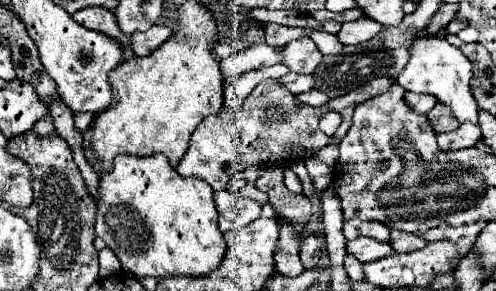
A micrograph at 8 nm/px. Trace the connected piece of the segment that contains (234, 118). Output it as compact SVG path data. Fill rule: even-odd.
M379 77L379 79L373 79L371 83L359 87L357 91L329 99L323 107L305 105L305 107L297 109L295 95L291 91L287 91L287 87L283 87L281 83L263 81L245 99L241 111L237 111L237 113L221 111L217 115L207 117L205 121L201 121L201 125L191 135L189 149L187 149L185 157L177 165L177 173L183 177L199 177L199 179L207 181L215 191L221 191L227 187L227 181L235 173L243 171L249 165L293 163L293 161L297 161L297 147L303 147L303 151L305 151L303 157L311 157L321 147L325 147L329 141L327 135L321 133L317 127L317 121L327 111L337 111L343 117L343 123L335 132L336 138L342 139L352 125L353 109L359 103L387 91L387 87L391 87L391 83L393 83L391 77ZM297 121L313 121L313 125L305 125L305 127L297 129Z

